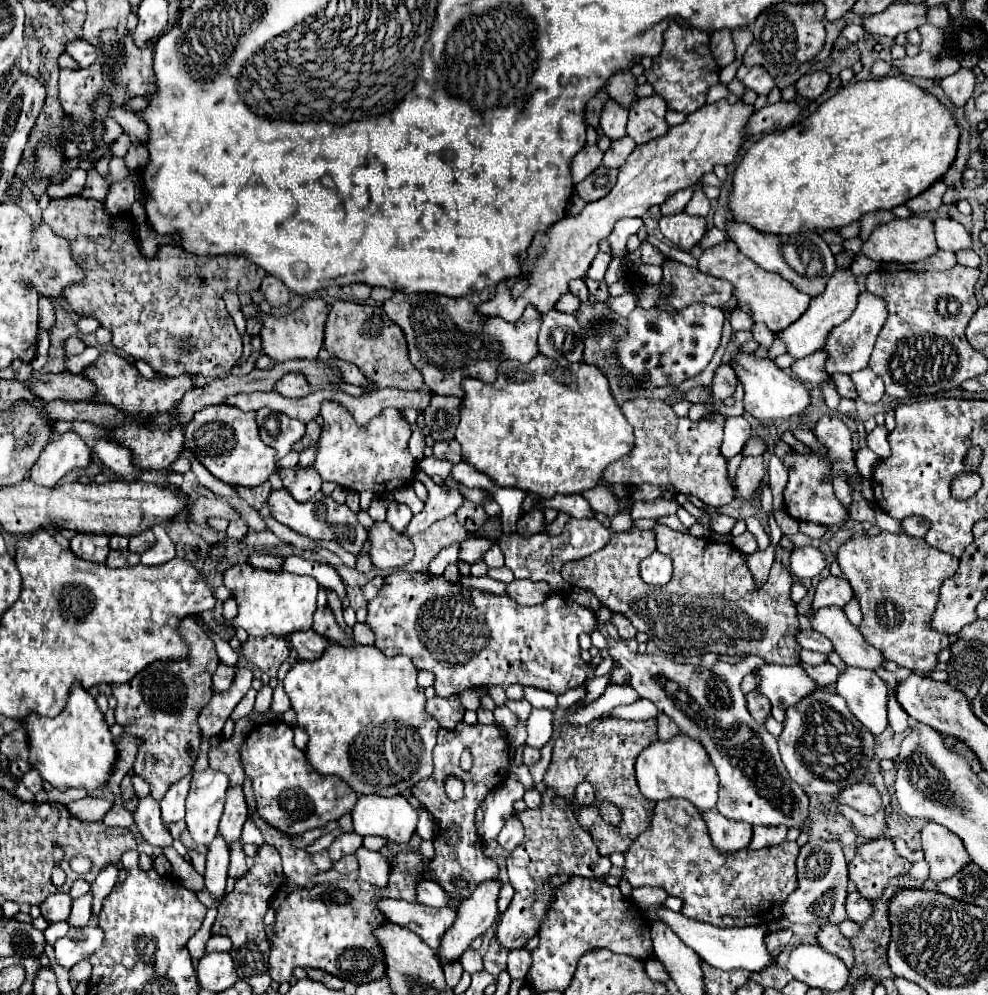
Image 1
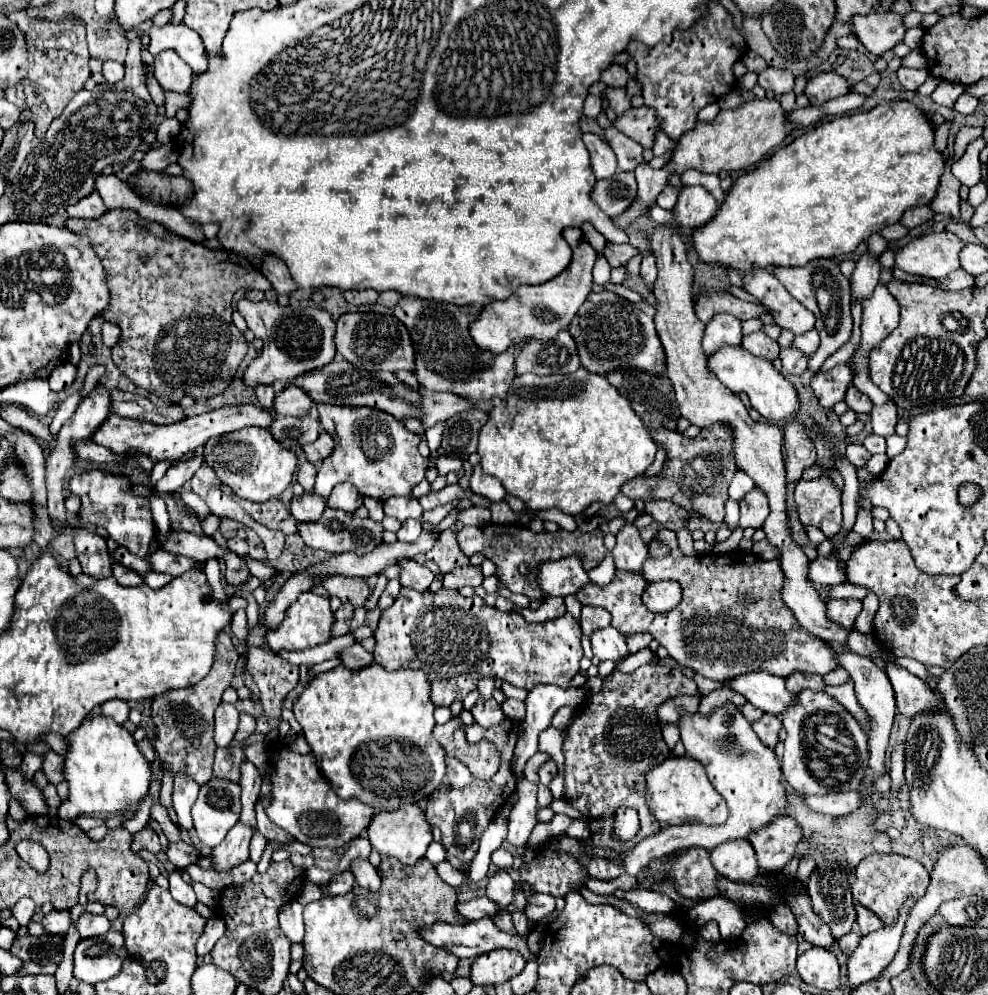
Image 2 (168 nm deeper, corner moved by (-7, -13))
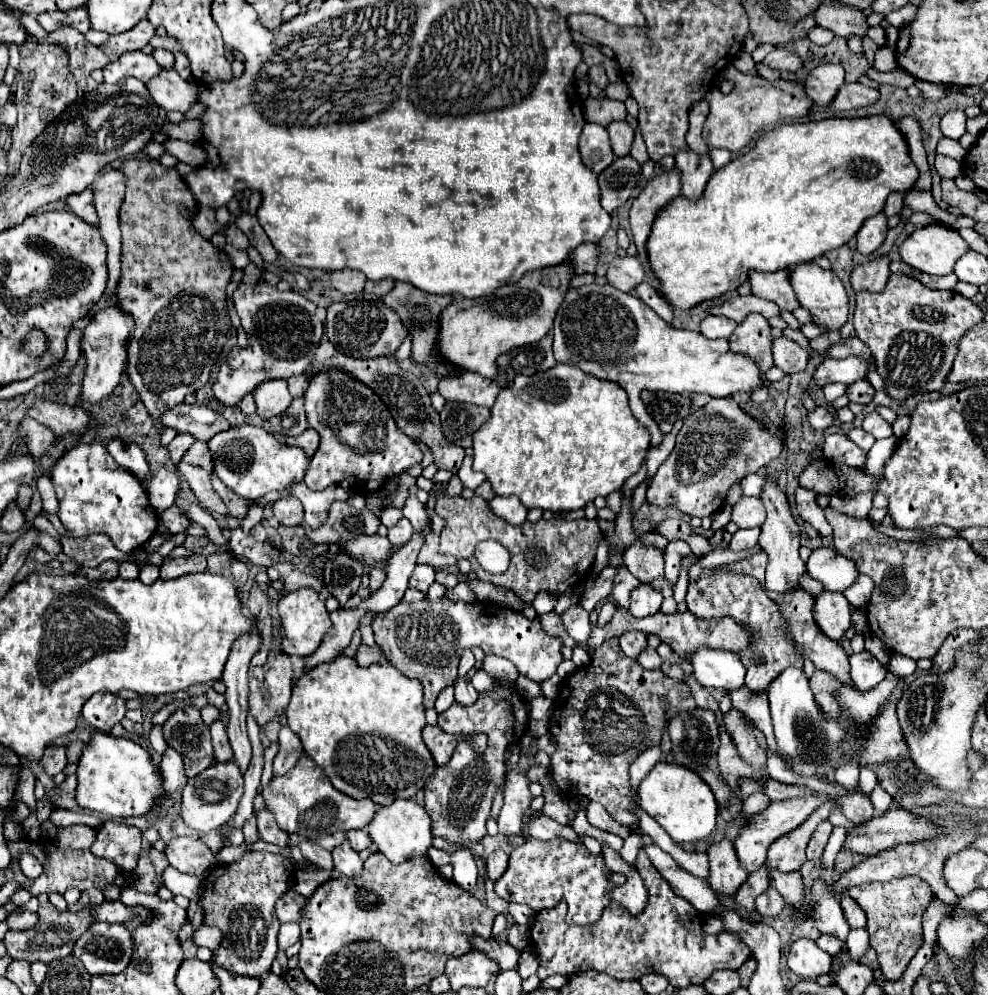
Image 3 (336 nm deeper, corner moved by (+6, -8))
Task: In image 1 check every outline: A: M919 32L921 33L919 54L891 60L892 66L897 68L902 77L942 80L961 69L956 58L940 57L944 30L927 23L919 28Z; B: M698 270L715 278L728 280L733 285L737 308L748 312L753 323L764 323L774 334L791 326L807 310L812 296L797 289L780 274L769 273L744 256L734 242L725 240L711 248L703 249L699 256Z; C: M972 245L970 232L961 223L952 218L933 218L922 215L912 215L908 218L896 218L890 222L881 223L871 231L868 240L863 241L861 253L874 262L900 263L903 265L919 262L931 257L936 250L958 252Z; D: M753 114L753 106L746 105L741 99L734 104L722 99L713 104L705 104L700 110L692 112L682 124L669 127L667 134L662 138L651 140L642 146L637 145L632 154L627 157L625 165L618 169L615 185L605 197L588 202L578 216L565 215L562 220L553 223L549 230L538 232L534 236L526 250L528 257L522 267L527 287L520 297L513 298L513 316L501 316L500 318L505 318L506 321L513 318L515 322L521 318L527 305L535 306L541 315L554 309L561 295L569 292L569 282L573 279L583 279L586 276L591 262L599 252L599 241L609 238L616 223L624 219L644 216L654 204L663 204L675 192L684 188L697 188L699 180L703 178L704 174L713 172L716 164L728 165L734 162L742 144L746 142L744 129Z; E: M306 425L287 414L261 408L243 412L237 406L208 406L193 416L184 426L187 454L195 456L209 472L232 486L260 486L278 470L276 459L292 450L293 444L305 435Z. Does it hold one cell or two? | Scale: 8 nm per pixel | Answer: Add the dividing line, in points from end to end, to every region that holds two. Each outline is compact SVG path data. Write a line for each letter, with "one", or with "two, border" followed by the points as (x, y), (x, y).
A: one
B: one
C: two, border (932, 220), (934, 239), (938, 248)
D: one
E: two, border (256, 411), (255, 420), (259, 438), (275, 451), (276, 458)

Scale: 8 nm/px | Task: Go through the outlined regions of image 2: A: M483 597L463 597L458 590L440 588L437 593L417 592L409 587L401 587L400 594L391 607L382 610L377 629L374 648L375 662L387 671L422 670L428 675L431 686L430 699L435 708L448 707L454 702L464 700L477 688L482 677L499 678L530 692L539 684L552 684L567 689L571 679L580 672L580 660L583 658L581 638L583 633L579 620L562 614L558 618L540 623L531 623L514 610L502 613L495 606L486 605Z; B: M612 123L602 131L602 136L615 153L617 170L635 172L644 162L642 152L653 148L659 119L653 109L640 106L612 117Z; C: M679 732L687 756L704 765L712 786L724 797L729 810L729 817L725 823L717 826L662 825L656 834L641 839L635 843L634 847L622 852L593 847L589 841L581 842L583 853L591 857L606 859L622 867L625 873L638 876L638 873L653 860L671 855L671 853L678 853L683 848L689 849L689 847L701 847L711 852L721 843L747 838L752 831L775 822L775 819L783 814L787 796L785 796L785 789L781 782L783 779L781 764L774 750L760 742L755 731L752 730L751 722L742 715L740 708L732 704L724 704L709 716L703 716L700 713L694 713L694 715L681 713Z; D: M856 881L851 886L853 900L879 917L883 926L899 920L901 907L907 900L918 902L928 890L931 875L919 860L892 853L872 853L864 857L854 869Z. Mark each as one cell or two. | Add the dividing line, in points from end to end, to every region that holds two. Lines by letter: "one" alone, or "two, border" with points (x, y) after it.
A: one
B: two, border (612, 126), (635, 140), (644, 149)
C: one
D: one

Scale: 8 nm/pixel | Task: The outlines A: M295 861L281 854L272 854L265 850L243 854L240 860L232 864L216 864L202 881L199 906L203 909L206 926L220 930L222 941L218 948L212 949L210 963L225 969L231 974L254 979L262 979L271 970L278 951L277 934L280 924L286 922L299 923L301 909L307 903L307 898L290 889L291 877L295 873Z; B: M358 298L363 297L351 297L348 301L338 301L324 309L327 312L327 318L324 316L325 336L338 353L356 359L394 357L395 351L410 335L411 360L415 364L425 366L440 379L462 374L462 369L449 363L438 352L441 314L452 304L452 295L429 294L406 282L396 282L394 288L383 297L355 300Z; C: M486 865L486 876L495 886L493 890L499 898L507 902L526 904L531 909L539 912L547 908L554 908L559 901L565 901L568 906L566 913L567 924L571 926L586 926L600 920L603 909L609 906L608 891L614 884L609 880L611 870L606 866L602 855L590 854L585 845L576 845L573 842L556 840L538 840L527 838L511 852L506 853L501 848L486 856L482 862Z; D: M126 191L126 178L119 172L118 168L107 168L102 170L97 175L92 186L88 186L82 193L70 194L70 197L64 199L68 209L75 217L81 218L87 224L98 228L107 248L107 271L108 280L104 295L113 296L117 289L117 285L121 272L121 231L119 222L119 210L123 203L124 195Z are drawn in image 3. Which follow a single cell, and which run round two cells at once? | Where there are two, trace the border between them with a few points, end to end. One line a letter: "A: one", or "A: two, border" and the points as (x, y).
A: two, border (289, 889), (278, 898), (273, 906), (274, 914), (281, 923)
B: two, border (378, 298), (394, 312), (408, 334)
C: two, border (509, 853), (506, 867), (495, 882)
D: two, border (92, 186), (93, 204), (98, 217), (97, 226)

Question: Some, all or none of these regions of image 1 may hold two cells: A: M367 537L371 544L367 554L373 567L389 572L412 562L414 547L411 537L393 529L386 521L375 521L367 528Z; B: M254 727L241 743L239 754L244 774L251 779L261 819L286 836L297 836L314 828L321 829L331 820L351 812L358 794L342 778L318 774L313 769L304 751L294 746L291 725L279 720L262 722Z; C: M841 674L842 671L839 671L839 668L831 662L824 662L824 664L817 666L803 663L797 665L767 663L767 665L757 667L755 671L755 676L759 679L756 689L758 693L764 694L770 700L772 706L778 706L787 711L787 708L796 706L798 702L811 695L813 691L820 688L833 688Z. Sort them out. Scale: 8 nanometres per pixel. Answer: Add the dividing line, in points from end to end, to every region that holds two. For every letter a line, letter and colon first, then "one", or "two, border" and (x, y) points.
A: one
B: one
C: two, border (800, 664), (804, 671), (820, 687)

